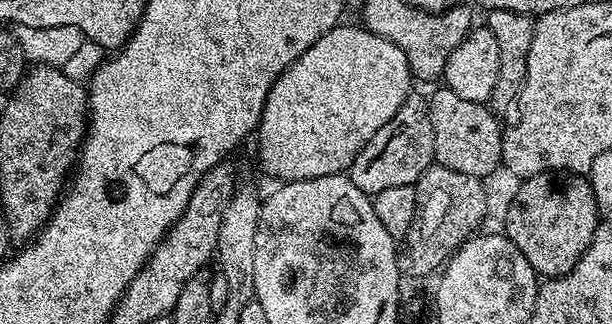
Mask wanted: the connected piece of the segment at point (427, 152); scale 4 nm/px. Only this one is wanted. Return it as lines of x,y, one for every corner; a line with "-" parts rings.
412,93
407,100
393,113
393,117
377,133
373,141
361,149
349,169
349,178
357,189
373,197
381,189
390,189
396,185
415,185
419,178
432,166
435,157
435,130
431,120
431,105
426,94

